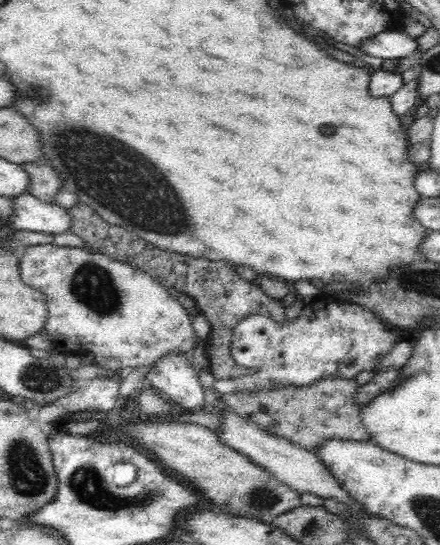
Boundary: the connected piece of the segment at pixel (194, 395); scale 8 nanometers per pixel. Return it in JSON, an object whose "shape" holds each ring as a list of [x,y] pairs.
{"shape":[[[174,352],[166,353],[153,363],[146,366],[143,370],[145,379],[156,389],[166,393],[171,401],[176,401],[178,405],[186,407],[190,412],[202,410],[204,405],[202,385],[198,380],[198,374],[194,366],[190,364],[190,353]]]}

